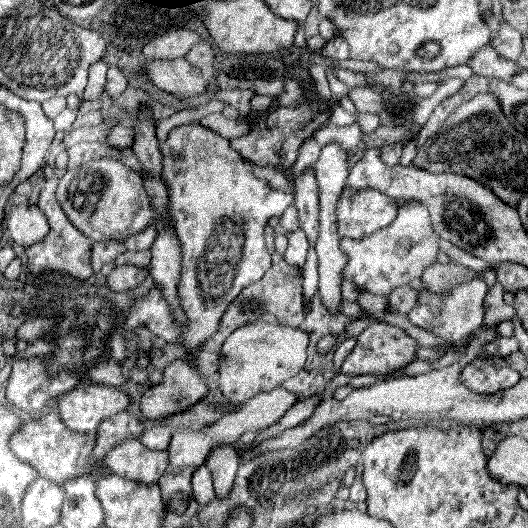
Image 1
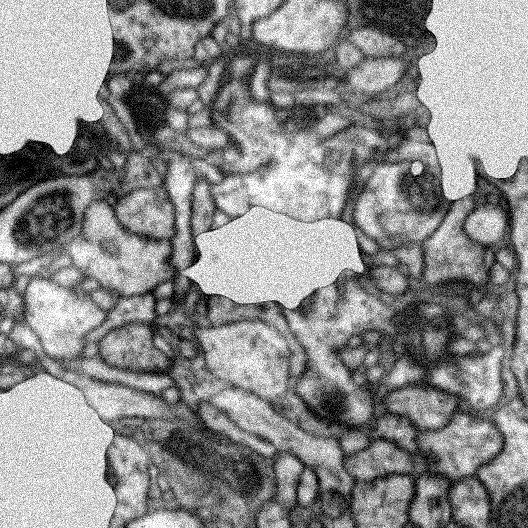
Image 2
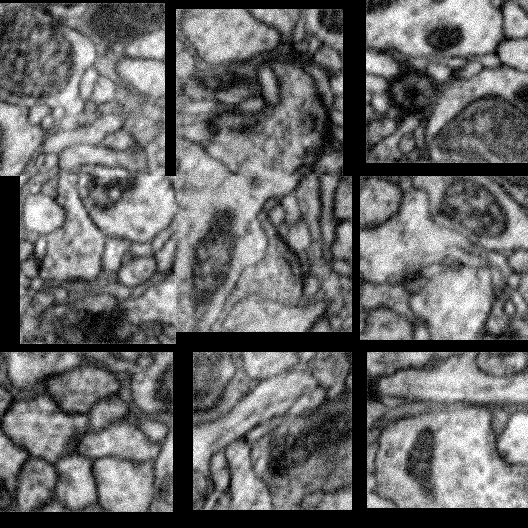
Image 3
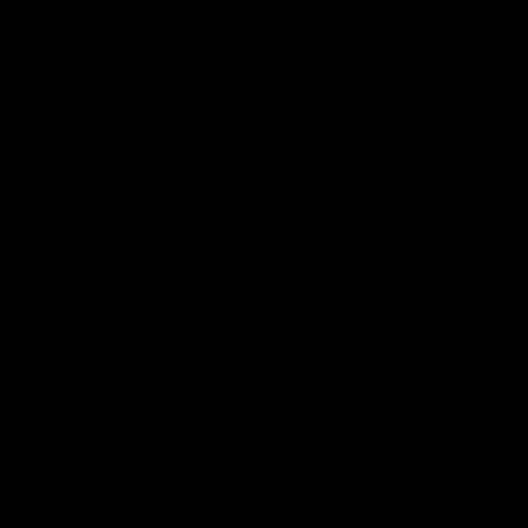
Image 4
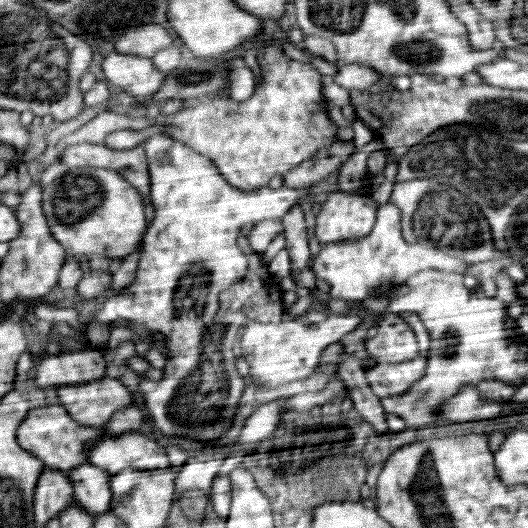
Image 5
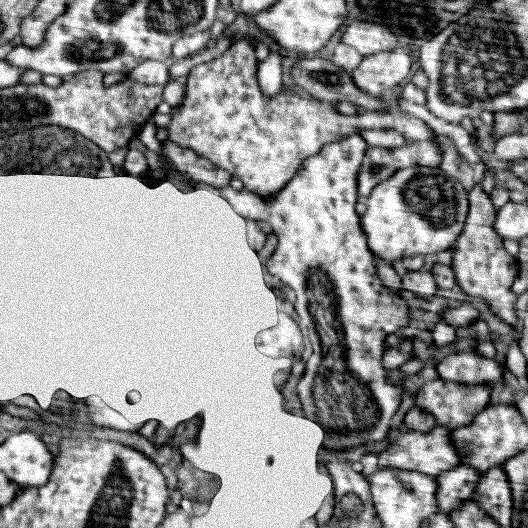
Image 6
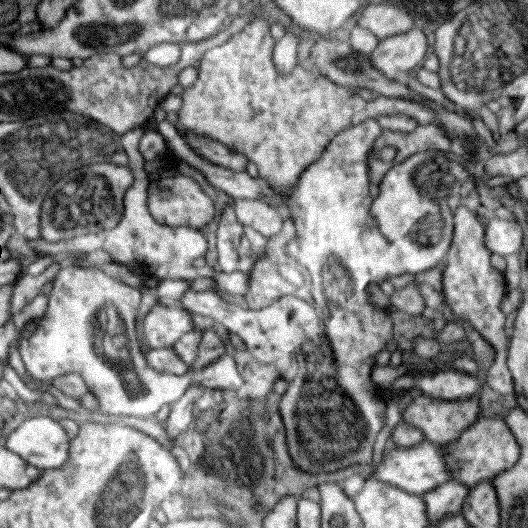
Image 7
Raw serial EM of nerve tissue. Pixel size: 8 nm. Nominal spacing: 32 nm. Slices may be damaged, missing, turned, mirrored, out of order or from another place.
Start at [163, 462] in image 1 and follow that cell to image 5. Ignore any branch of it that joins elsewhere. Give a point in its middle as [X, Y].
[129, 449]

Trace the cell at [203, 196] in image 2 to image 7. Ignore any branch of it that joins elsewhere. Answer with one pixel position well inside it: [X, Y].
[230, 231]

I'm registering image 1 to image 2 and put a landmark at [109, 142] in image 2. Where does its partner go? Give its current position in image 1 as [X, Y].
[435, 143]

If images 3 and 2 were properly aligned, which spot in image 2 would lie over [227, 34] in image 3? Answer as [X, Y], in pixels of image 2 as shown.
[307, 25]

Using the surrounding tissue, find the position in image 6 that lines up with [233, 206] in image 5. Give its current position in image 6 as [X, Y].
[277, 204]

